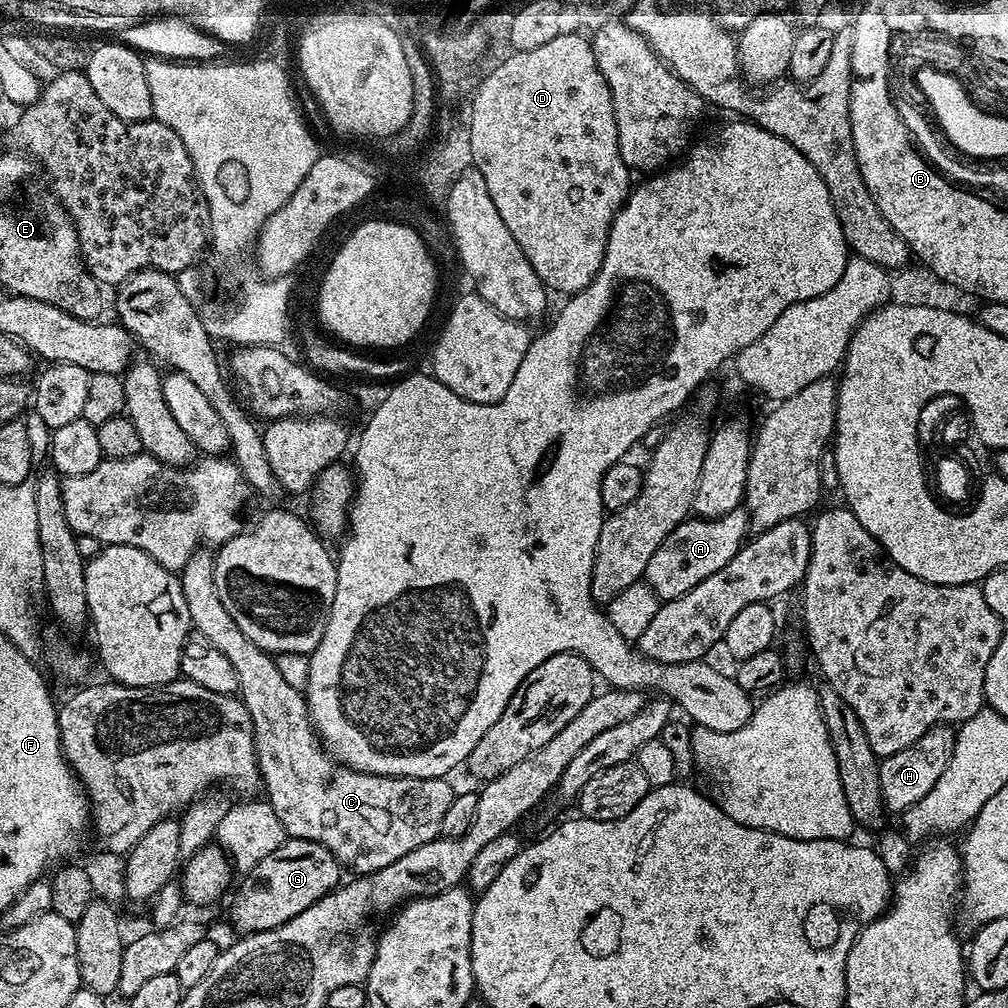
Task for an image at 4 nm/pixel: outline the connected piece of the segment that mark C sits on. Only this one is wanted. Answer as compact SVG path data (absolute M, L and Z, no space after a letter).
M198 550L194 553L190 562L186 562L186 566L178 573L182 598L186 598L186 610L190 610L190 622L195 632L208 639L230 661L230 666L234 666L234 674L238 674L238 695L252 719L252 741L256 744L256 761L260 767L262 788L268 791L268 804L274 814L278 814L278 822L282 822L285 833L293 840L313 840L326 846L326 850L334 854L341 866L345 869L353 868L356 874L371 874L382 870L390 866L390 862L398 862L402 854L410 854L410 850L418 850L418 846L435 840L440 835L442 818L454 795L454 788L447 784L449 781L438 776L375 776L369 772L355 772L341 764L324 747L316 729L312 727L305 693L286 683L286 678L282 678L278 671L275 659L250 642L250 638L238 630L238 622L230 618L226 606L222 606L222 598L218 598L218 586L214 586L215 565L216 557L211 551Z

